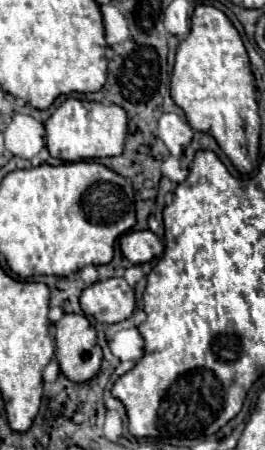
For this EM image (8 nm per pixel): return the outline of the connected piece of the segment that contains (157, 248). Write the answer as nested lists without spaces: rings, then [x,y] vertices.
[[[129,231],[121,237],[121,251],[123,255],[135,263],[147,263],[153,261],[155,257],[161,257],[163,253],[163,245],[159,241],[159,237],[155,233],[147,231]]]

